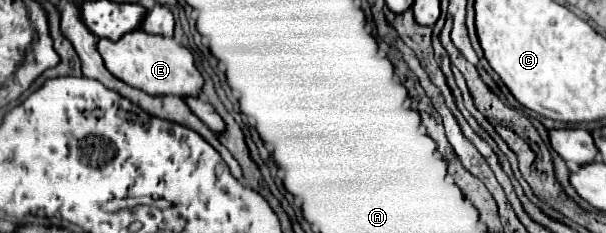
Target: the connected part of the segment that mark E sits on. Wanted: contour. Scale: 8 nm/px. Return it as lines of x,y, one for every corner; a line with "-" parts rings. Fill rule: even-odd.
141,29
125,33
119,41
111,41
105,37
97,39
97,51
101,53
101,59
115,75
117,79
125,81
131,87
137,87
141,91
149,91
151,95
199,95
203,77
195,67
193,55
175,41
175,37
163,37
163,35
149,35

